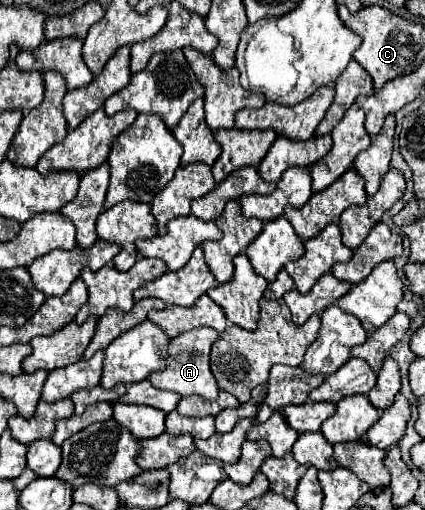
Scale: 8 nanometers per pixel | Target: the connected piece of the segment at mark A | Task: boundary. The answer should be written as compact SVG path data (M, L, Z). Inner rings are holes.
M202 327L202 329L194 329L190 333L182 333L174 339L170 339L168 349L164 353L166 359L166 369L156 371L150 375L150 381L154 387L158 389L168 389L168 391L176 391L180 395L198 395L202 399L214 401L218 397L218 385L212 377L210 371L210 351L212 345L218 341L218 333L210 327Z

